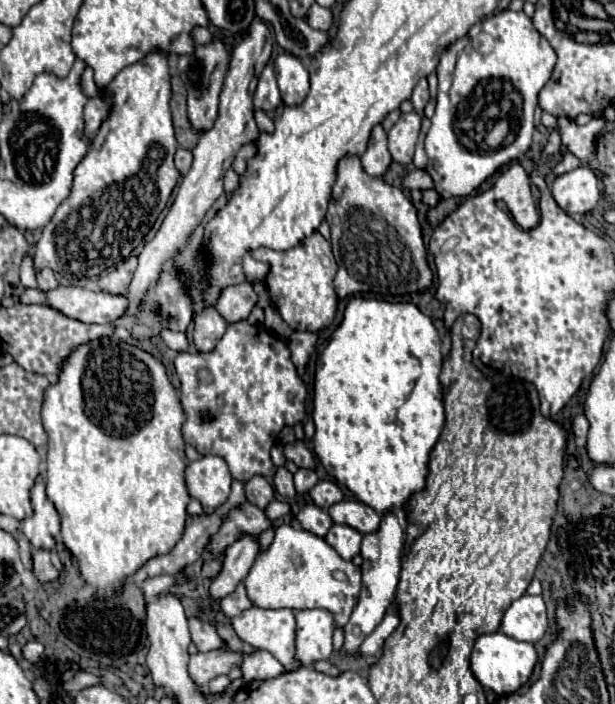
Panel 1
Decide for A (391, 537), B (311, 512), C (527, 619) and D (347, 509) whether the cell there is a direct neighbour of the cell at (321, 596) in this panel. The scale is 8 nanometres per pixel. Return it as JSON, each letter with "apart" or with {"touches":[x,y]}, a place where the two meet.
{"A":{"touches":[358,597]},"B":{"touches":[311,532]},"C":"apart","D":"apart"}

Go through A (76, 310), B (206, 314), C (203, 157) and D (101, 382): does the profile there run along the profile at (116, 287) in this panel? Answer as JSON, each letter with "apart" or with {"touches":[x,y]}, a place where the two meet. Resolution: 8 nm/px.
{"A":{"touches":[109,292]},"B":"apart","C":{"touches":[132,276]},"D":"apart"}

